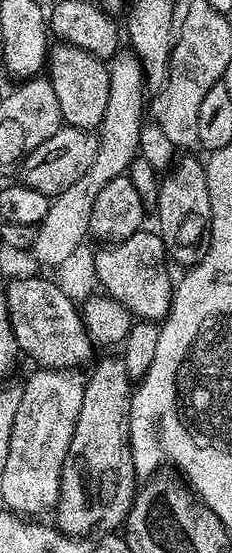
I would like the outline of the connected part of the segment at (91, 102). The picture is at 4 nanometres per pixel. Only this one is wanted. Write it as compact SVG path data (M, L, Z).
M59 42L50 49L45 72L53 86L53 94L57 94L57 106L61 106L64 125L98 129L105 118L109 102L108 65L77 46Z

